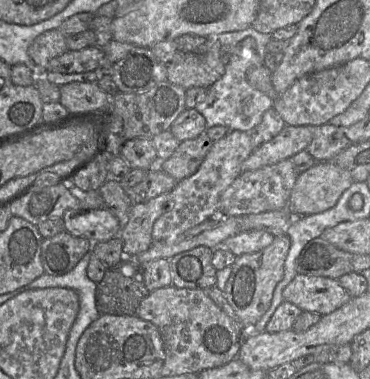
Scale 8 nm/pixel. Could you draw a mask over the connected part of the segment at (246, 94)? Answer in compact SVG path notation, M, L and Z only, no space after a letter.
M252 27L207 37L215 37L221 45L226 46L230 60L225 64L223 76L208 88L205 100L198 103L195 110L203 115L207 127L226 126L230 130L249 132L260 123L264 112L273 106L271 98L253 88L247 81L247 71L250 67L263 66L265 47L272 37Z

